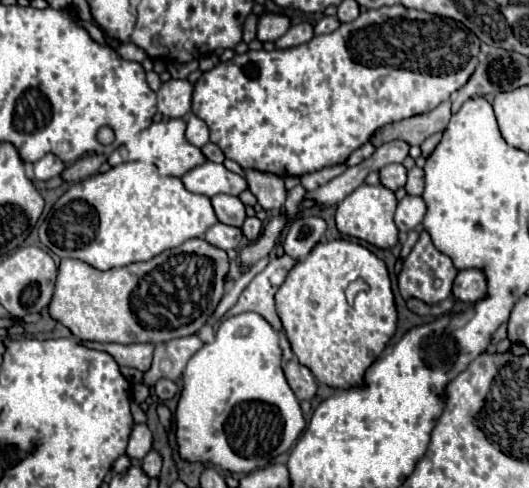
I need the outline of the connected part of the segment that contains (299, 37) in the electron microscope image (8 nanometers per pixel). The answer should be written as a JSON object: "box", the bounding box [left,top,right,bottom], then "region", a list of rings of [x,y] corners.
{"box":[275,22,313,50],"region":[[[303,22],[303,24],[297,24],[297,26],[291,26],[277,42],[275,42],[275,48],[281,50],[281,48],[293,48],[293,46],[299,46],[299,44],[305,44],[313,38],[313,26],[309,22]]]}

